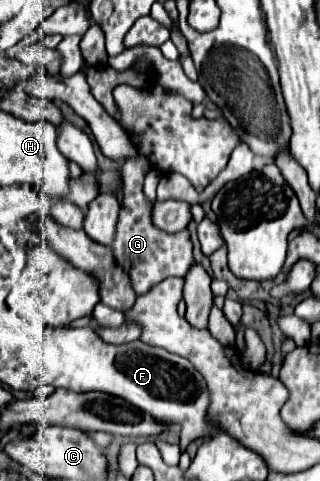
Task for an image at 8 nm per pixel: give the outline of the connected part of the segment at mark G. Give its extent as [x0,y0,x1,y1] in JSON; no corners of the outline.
[111,155,193,295]

